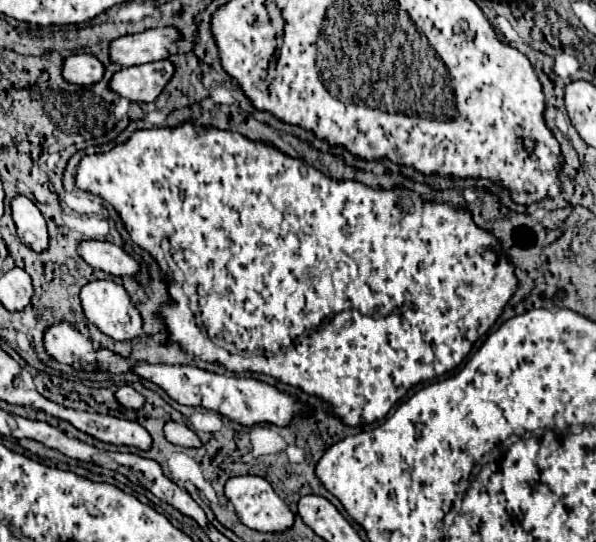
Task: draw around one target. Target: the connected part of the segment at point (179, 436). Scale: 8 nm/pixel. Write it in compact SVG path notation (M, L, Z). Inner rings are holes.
M167 421L163 425L163 433L165 433L165 439L169 443L179 445L179 447L199 447L201 445L197 433L191 431L187 425L177 423L177 421Z

